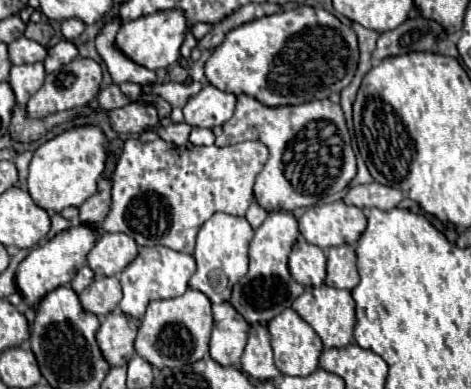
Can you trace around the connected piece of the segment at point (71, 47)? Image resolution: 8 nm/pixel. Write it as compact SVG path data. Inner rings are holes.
M62 39L58 45L50 47L50 49L48 49L48 57L46 57L46 61L44 61L46 73L52 73L52 71L56 71L58 67L70 63L70 61L76 57L76 53L78 53L78 51L76 51L76 45L74 45L72 41L66 41L66 39Z

